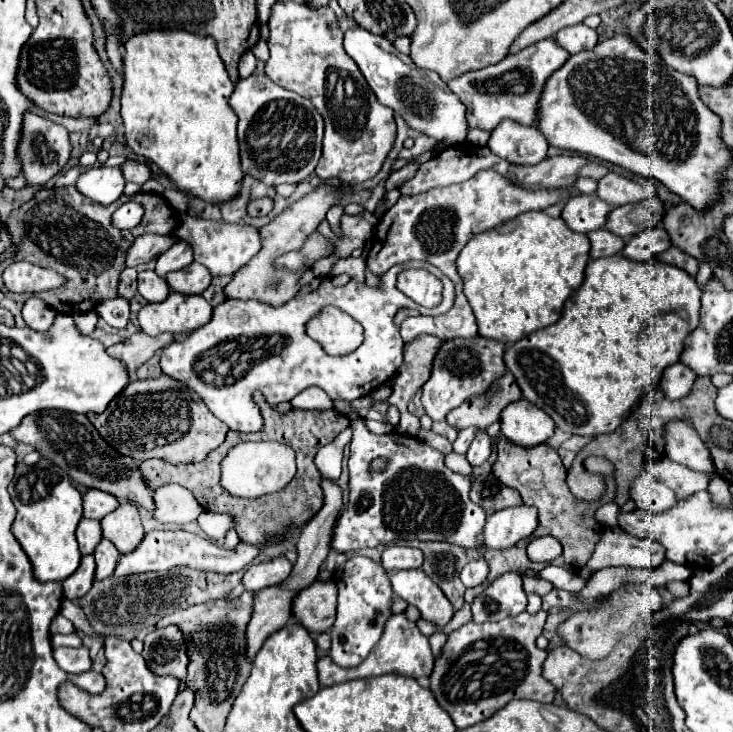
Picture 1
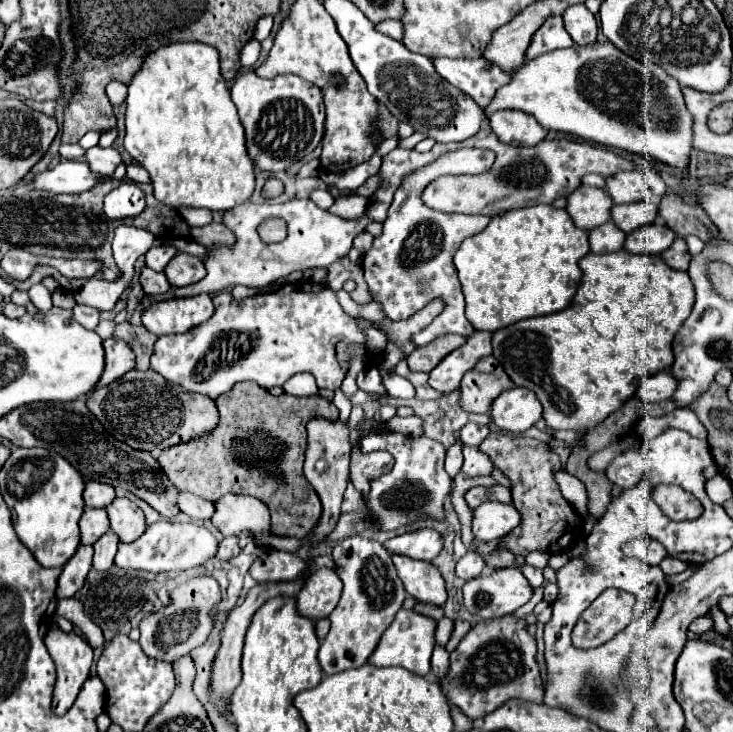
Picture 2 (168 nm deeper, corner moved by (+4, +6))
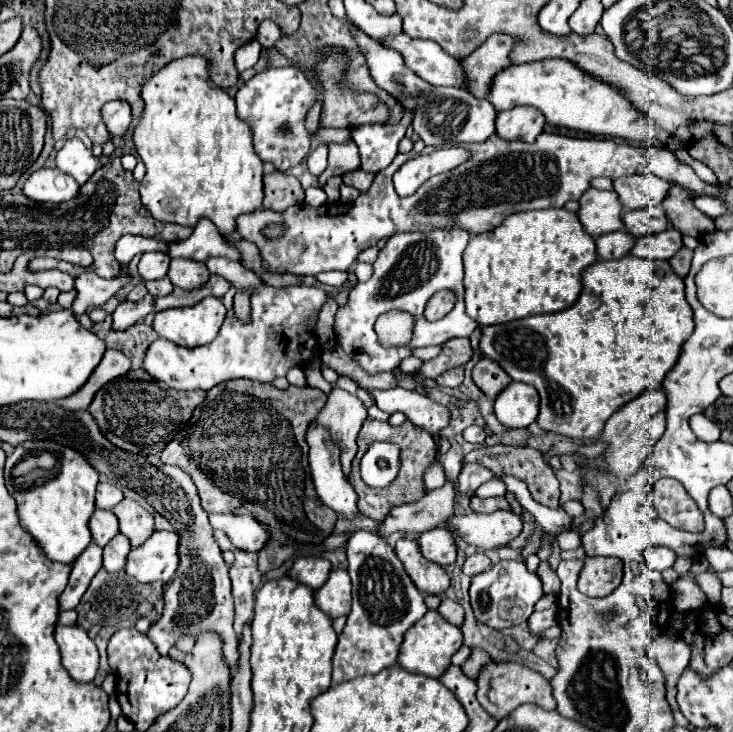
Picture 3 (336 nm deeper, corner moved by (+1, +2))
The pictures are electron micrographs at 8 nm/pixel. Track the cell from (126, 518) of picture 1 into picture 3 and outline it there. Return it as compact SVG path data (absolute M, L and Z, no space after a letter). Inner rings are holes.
M124 498L118 506L112 508L120 522L120 532L130 540L132 548L138 548L154 532L154 518L146 512L136 500Z

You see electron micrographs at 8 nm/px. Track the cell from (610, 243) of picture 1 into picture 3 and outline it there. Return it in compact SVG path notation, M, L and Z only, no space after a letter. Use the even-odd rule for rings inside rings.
M618 230L618 232L608 232L596 238L596 248L598 248L598 256L602 260L614 260L614 258L622 258L626 256L634 246L634 238L632 234Z

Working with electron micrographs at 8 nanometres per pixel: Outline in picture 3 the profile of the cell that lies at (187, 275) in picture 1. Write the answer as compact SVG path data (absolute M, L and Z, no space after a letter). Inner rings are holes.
M174 258L170 262L168 278L172 280L174 286L178 286L182 290L194 290L194 288L200 288L206 284L206 280L210 278L210 272L204 266L204 262Z

